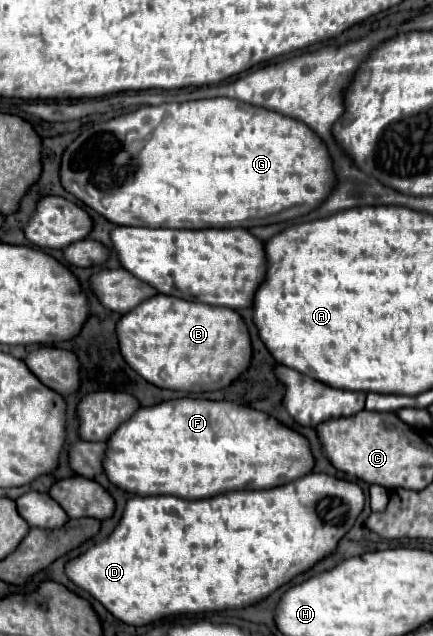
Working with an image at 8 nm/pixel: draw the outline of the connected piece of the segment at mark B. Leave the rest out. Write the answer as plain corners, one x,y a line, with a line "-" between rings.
154,295
122,315
116,337
124,361
148,383
186,393
216,391
230,385
250,363
250,335
240,315
228,307
190,303

